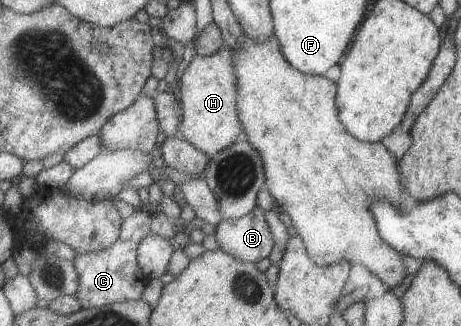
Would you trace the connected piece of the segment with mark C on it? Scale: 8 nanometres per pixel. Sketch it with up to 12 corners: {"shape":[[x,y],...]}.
{"shape":[[152,216],[124,218],[119,240],[76,254],[84,308],[140,300],[139,245]]}

